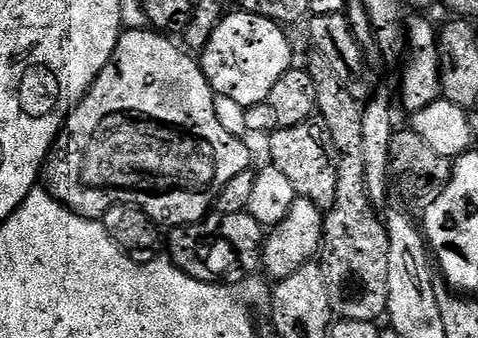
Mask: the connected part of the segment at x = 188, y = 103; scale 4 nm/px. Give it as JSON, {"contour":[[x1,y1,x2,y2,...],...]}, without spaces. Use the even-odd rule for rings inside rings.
{"contour":[[123,29,108,64,98,74,98,79,90,85,88,93,78,101,74,111,67,116,66,123,58,134,58,139,50,148,50,154,46,158,45,166,42,167,40,178,47,194,52,195,60,205,67,206,72,213,79,214,81,218,98,220,108,212,108,208,113,206,134,206,137,210,144,211,159,227,191,226,193,222,201,222,211,213,220,188,224,188,224,184,228,184,228,180,232,180,232,176,240,176,240,172,251,169,250,150,242,143,243,139,239,135,228,132,225,130,224,124,220,124,220,120,216,120,216,108,214,107,216,95,208,84,201,65,177,41,171,40,167,35,157,33,153,29,145,29]]}

